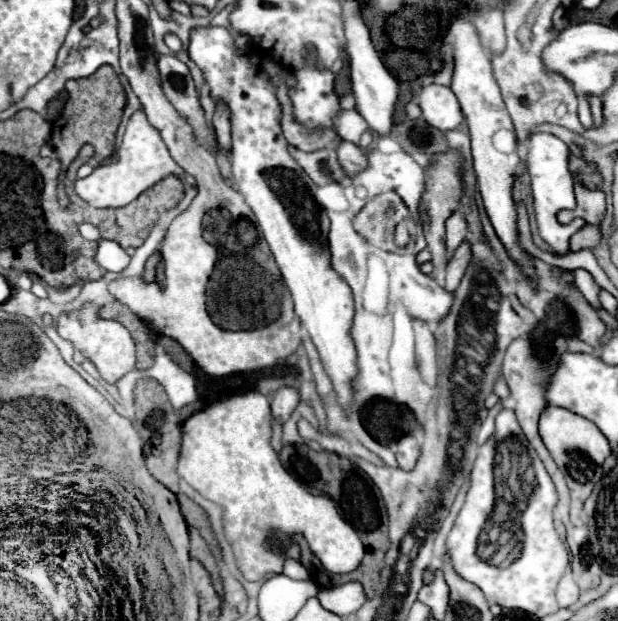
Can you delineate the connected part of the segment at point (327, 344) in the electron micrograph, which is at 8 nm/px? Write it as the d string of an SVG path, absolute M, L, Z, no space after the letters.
M195 29L191 33L189 55L203 71L211 87L211 97L225 101L231 109L231 163L237 189L253 209L283 281L291 291L295 313L319 351L321 365L333 383L339 405L349 413L355 393L353 379L359 373L357 349L351 339L355 307L351 287L331 267L327 241L329 217L317 203L317 185L287 151L287 141L279 125L281 105L269 81L265 75L259 75L259 67L251 65L247 55L235 53L233 37L225 29Z

